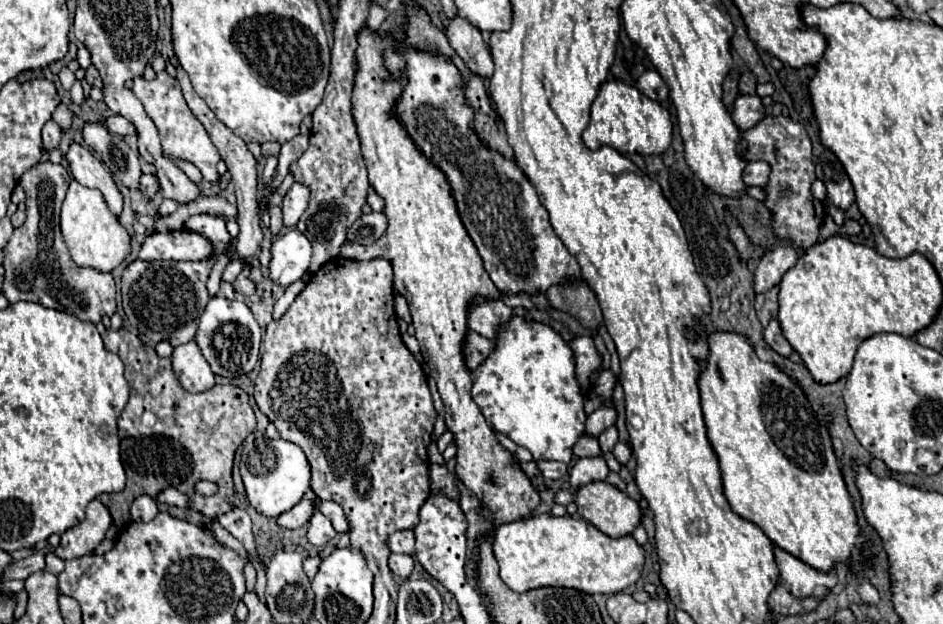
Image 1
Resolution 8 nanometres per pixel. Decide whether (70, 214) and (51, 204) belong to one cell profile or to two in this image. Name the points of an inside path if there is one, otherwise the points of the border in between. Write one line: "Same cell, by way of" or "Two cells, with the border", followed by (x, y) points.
Two cells, with the border (73, 179), (68, 186), (67, 196), (65, 197), (60, 214), (60, 228), (65, 245), (73, 261), (79, 267), (95, 269), (99, 273), (110, 273)

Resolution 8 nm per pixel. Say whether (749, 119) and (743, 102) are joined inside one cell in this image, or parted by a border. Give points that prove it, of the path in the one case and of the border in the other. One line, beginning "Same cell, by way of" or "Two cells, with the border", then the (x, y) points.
Same cell, by way of (745, 119)

